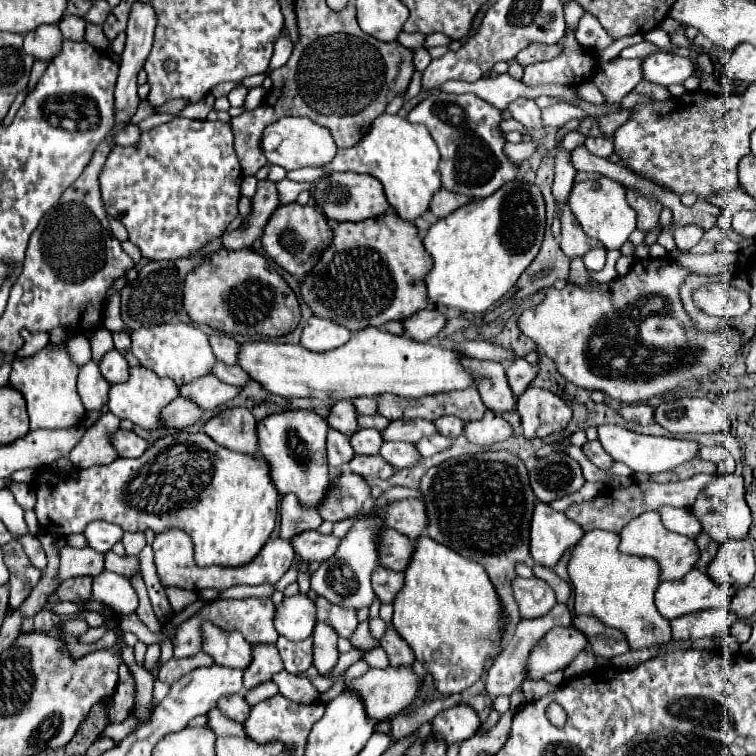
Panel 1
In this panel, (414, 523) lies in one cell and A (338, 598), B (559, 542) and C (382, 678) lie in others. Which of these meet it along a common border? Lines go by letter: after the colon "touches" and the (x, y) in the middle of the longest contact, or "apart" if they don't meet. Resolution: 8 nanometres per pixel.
A: touches (382, 519)
B: apart
C: apart

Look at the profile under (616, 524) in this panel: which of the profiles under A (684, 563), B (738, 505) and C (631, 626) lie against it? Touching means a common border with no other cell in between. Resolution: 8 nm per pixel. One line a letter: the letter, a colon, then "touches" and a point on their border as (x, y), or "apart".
A: touches (636, 517)
B: touches (702, 491)
C: touches (602, 529)

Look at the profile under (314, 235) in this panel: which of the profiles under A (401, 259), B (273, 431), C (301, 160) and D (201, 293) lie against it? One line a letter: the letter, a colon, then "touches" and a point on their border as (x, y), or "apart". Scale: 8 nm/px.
A: touches (320, 252)
B: apart
C: apart
D: touches (269, 259)

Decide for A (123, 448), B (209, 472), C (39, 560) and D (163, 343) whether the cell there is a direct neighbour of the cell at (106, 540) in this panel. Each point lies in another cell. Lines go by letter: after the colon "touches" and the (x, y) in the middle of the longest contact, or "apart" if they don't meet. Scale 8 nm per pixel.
A: apart
B: touches (105, 521)
C: apart
D: apart

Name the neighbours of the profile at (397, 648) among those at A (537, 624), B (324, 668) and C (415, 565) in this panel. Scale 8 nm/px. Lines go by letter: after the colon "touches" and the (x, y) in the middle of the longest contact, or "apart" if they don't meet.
A: apart
B: apart
C: touches (405, 641)

